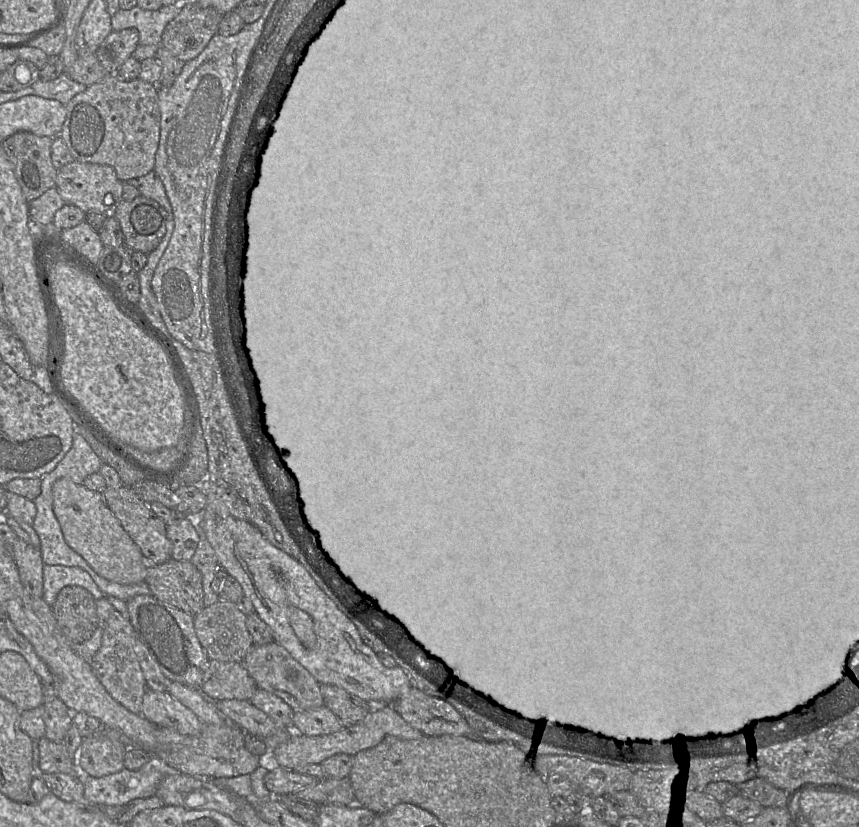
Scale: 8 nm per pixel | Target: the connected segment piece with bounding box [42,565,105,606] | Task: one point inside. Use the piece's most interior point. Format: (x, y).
(55, 577)

